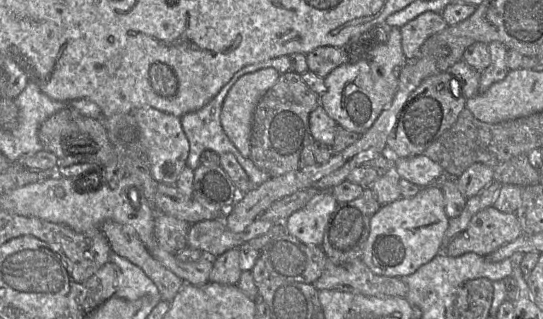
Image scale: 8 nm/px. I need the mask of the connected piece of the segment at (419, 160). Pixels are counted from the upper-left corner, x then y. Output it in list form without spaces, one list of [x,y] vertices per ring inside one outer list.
[[[422,154],[410,158],[395,157],[393,172],[422,188],[438,184],[444,177],[445,171],[438,163]]]

